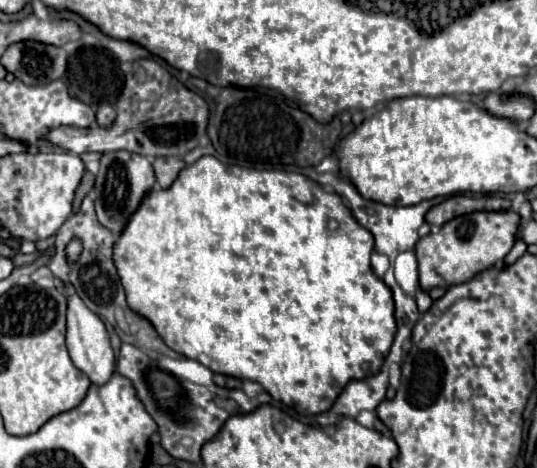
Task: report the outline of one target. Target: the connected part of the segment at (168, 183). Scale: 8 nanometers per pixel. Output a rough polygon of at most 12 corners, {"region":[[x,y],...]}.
{"region":[[156,159],[154,173],[160,189],[172,187],[186,167],[182,159]]}

